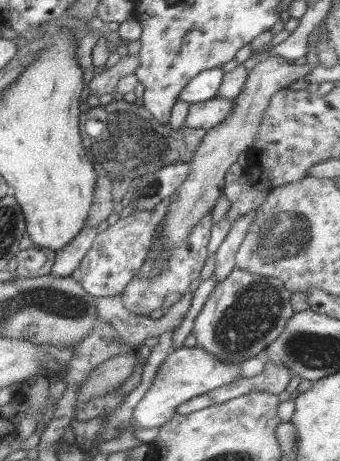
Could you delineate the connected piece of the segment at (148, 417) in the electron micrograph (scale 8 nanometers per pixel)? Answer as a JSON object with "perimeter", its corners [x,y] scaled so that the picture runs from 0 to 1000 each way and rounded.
{"perimeter":[[[585,751],[521,755],[497,768],[468,794],[456,811],[456,831],[432,850],[421,870],[397,887],[385,920],[368,928],[371,935],[406,939],[409,931],[465,931],[515,900],[515,887],[544,870],[568,868],[571,861],[594,859],[600,852],[629,848],[662,833],[691,829],[715,820],[709,787],[650,787],[621,766]]]}

